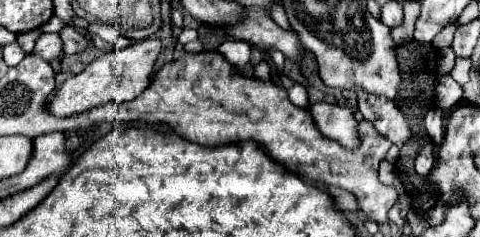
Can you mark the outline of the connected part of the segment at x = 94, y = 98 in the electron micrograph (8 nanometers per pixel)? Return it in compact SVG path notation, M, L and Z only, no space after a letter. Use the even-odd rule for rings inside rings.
M145 39L137 41L125 49L105 53L103 57L89 63L81 73L69 77L55 97L49 101L49 113L57 113L57 117L71 117L75 113L89 111L93 107L99 107L109 101L131 101L139 97L151 83L151 73L155 67L155 61L161 53L161 41L159 39Z

